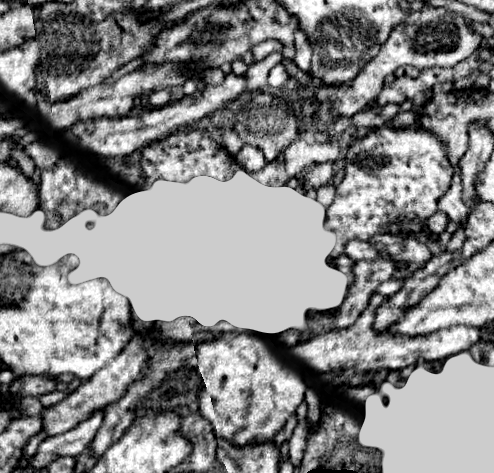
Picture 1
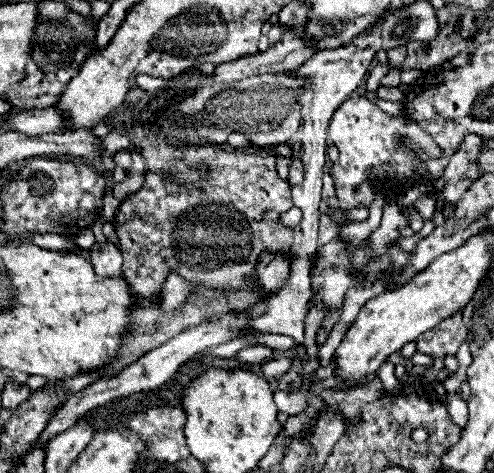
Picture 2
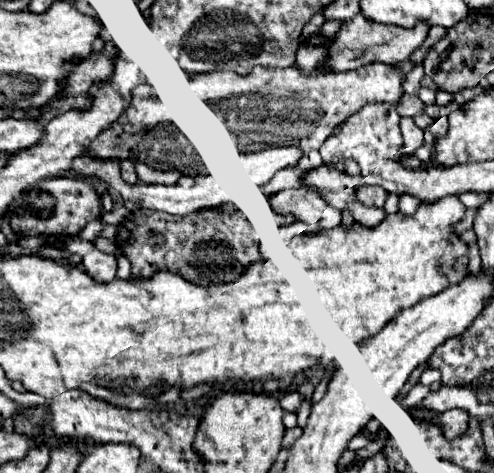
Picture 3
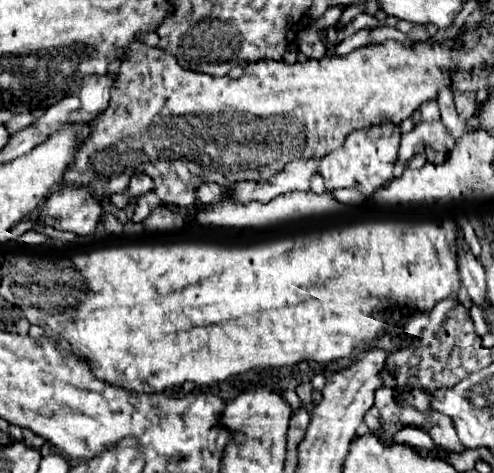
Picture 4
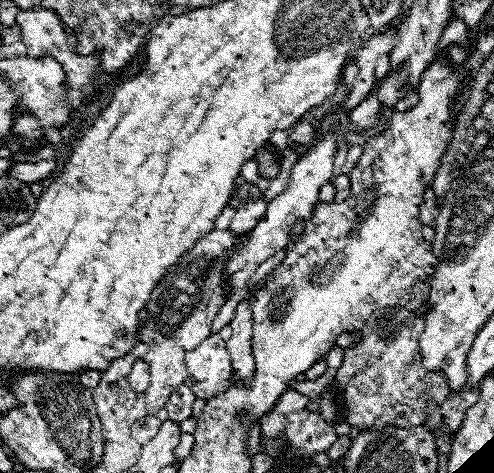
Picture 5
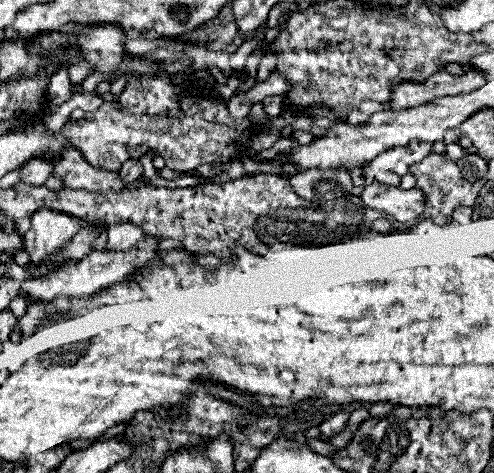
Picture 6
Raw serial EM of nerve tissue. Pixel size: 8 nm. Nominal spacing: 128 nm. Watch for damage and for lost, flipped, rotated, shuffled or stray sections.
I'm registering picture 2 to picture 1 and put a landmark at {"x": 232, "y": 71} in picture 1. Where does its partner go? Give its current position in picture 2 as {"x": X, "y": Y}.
{"x": 217, "y": 65}

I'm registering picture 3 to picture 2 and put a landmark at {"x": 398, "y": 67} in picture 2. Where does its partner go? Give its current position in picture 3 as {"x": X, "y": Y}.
{"x": 418, "y": 92}

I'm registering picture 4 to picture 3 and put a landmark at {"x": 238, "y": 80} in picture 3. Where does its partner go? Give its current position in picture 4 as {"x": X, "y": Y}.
{"x": 229, "y": 92}

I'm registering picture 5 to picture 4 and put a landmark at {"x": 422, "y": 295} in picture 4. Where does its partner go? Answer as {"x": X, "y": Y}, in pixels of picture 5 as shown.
{"x": 31, "y": 278}

